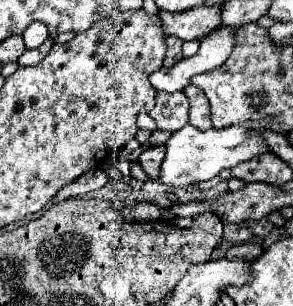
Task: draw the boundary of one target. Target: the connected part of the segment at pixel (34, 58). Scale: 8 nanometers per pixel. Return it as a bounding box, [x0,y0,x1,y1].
[17,38,53,66]

